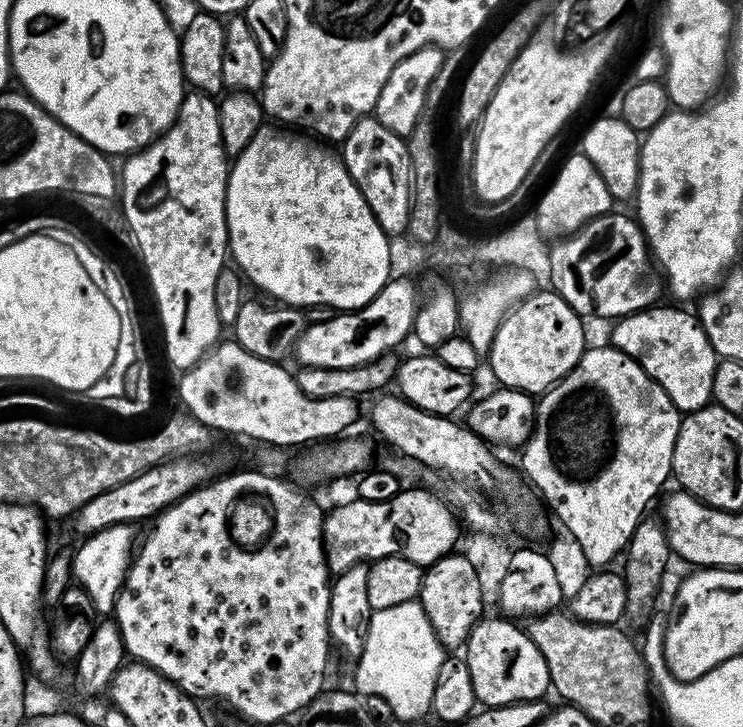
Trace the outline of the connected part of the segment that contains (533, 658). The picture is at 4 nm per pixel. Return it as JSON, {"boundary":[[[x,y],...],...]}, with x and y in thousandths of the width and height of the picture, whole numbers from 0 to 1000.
{"boundary":[[[647,851],[630,873],[627,906],[641,961],[657,974],[694,967],[697,963],[719,963],[731,959],[732,950],[739,950],[735,905],[729,905],[724,889],[719,889],[704,862],[693,864],[678,853]]]}

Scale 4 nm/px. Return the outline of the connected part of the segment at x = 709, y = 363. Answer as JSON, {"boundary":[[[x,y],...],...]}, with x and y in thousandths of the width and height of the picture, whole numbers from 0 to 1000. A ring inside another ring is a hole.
{"boundary":[[[873,421],[863,428],[852,429],[849,435],[843,435],[830,439],[829,447],[824,451],[824,468],[821,468],[822,477],[833,479],[834,483],[845,486],[848,490],[859,491],[861,502],[869,509],[869,514],[876,520],[876,523],[883,524],[883,528],[891,538],[898,542],[902,549],[904,549],[904,560],[910,563],[911,567],[917,569],[925,569],[929,567],[938,567],[942,561],[952,561],[956,552],[958,550],[958,532],[961,531],[961,509],[964,508],[966,499],[966,491],[961,476],[956,476],[956,465],[952,464],[950,454],[946,451],[941,433],[925,429],[925,422],[910,421],[915,424],[883,424],[884,421]]]}

